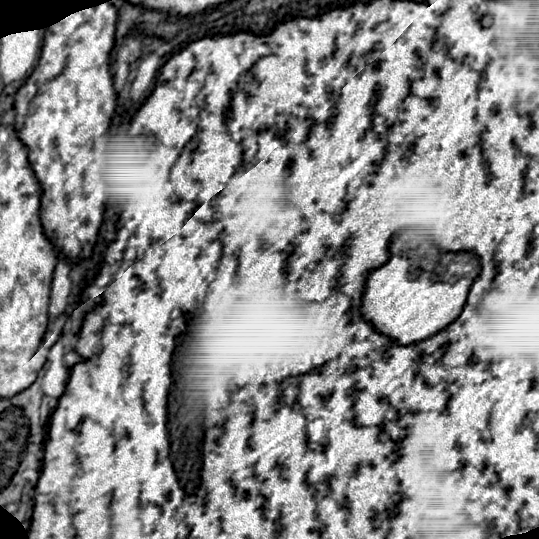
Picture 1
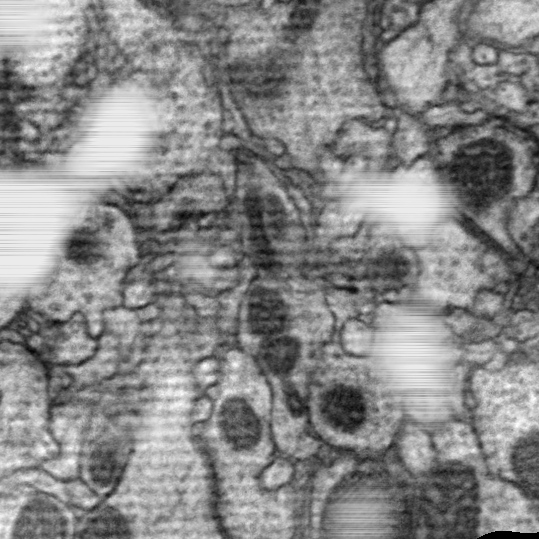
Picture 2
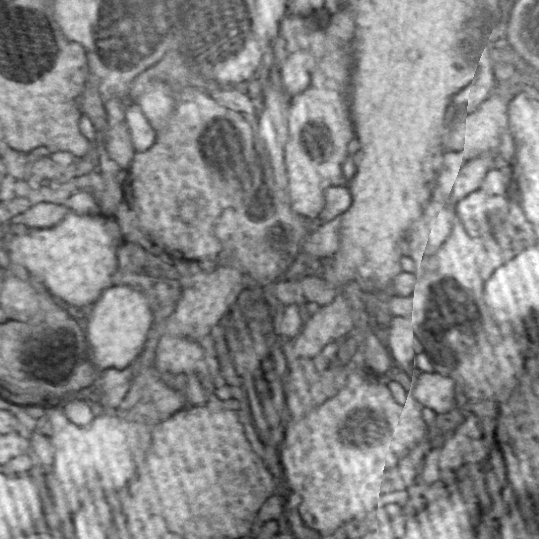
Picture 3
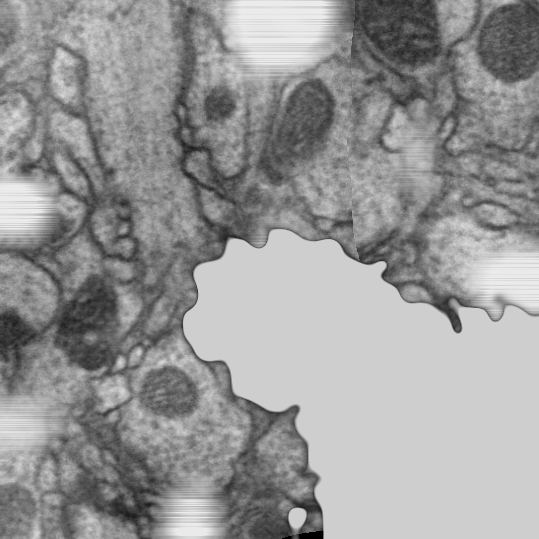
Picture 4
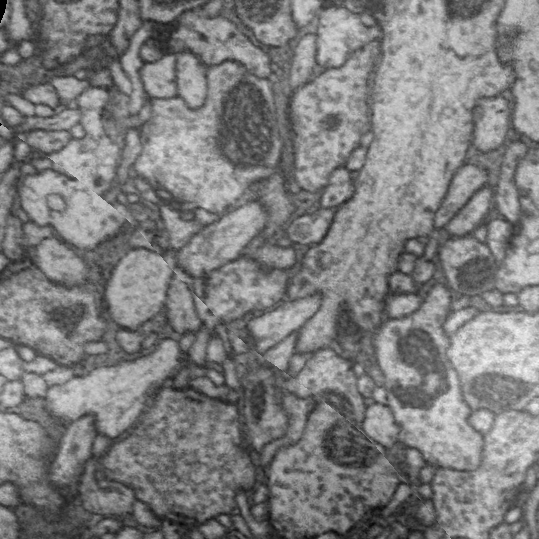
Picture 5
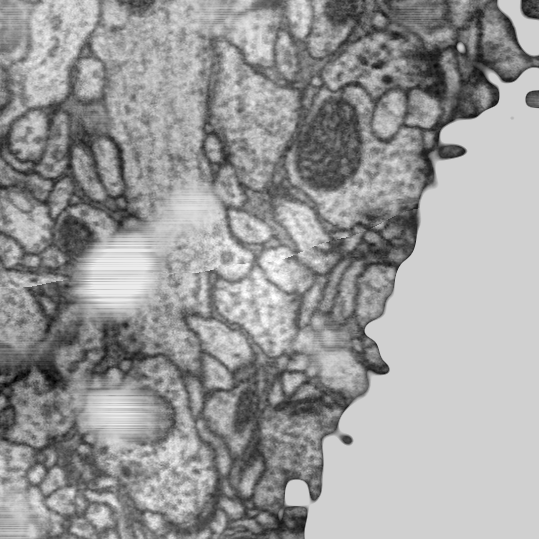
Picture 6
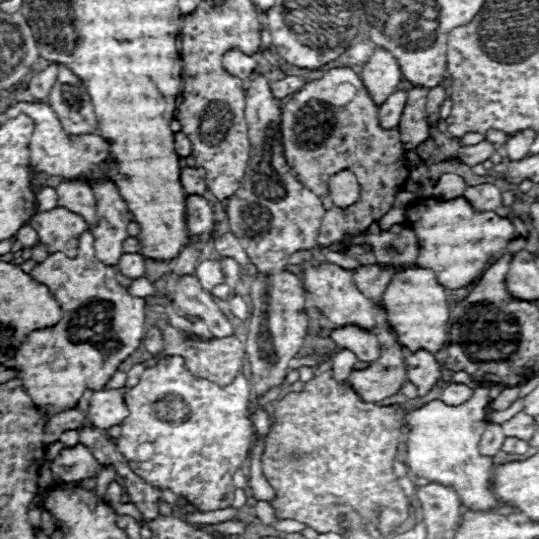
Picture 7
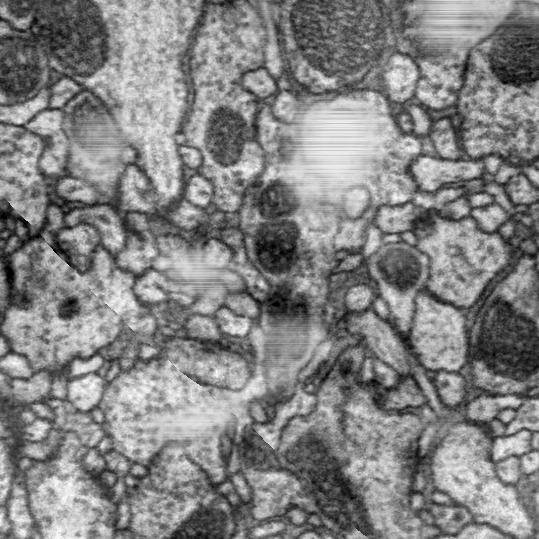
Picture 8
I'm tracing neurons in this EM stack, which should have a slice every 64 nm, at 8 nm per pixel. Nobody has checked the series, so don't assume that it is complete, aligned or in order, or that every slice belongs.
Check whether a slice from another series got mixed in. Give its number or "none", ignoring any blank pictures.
1

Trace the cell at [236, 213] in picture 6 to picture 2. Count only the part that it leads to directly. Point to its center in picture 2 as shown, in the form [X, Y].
[201, 339]

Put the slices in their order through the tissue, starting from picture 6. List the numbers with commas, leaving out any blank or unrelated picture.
6, 5, 4, 3, 7, 2, 8

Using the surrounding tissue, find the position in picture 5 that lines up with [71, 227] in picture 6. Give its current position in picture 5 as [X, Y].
[480, 262]

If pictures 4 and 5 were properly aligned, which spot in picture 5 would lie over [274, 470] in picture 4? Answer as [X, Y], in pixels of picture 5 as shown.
[232, 495]

